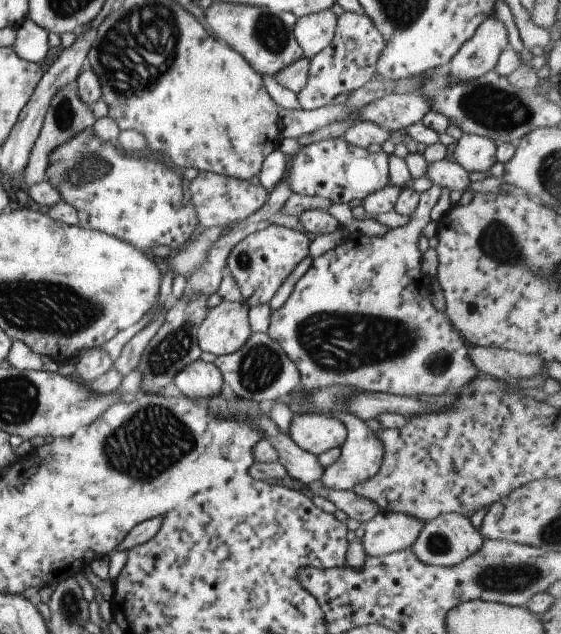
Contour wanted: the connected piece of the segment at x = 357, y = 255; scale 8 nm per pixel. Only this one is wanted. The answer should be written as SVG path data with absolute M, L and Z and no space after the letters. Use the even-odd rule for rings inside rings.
M433 183L431 189L420 194L419 205L407 225L391 229L381 237L368 237L364 239L358 234L349 235L335 249L329 249L329 251L314 259L305 275L295 283L293 293L285 301L285 305L281 309L277 309L277 311L271 310L271 325L269 325L267 334L271 339L275 339L279 343L279 348L283 349L284 353L287 353L287 357L291 361L295 361L303 385L311 387L311 389L313 387L321 389L321 387L329 387L329 385L337 385L339 383L339 385L349 385L349 387L373 393L391 393L392 395L403 395L406 397L421 395L437 396L446 391L460 392L463 387L471 385L481 375L477 367L473 365L473 361L469 358L470 347L465 345L468 342L463 339L463 335L452 325L448 316L438 311L433 305L430 292L427 290L430 277L421 271L423 253L420 251L418 245L419 237L421 237L423 229L432 221L430 213L441 198L443 188L445 187Z

